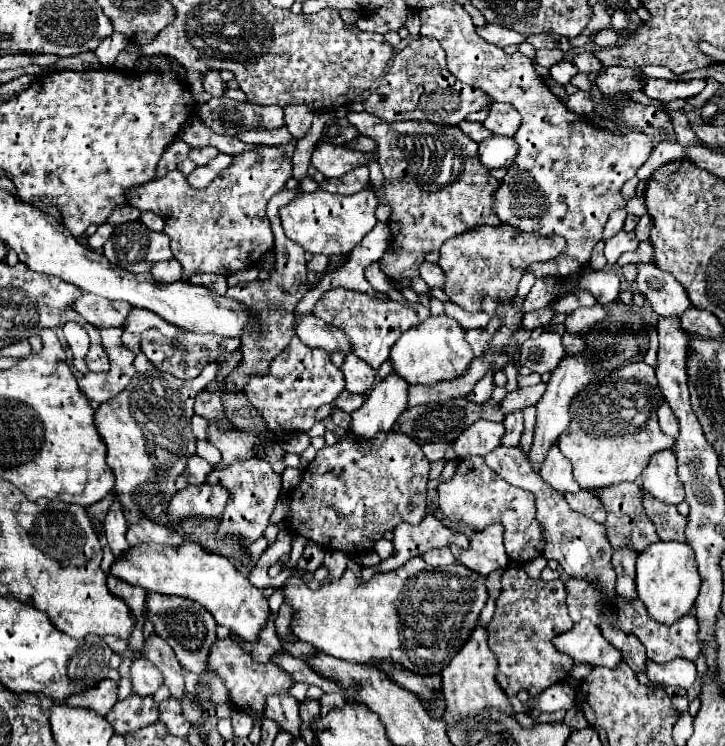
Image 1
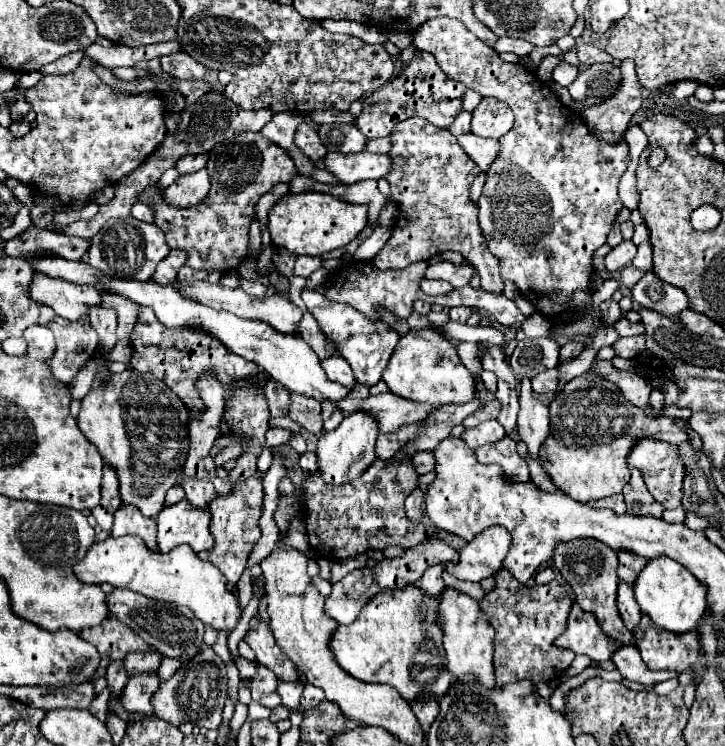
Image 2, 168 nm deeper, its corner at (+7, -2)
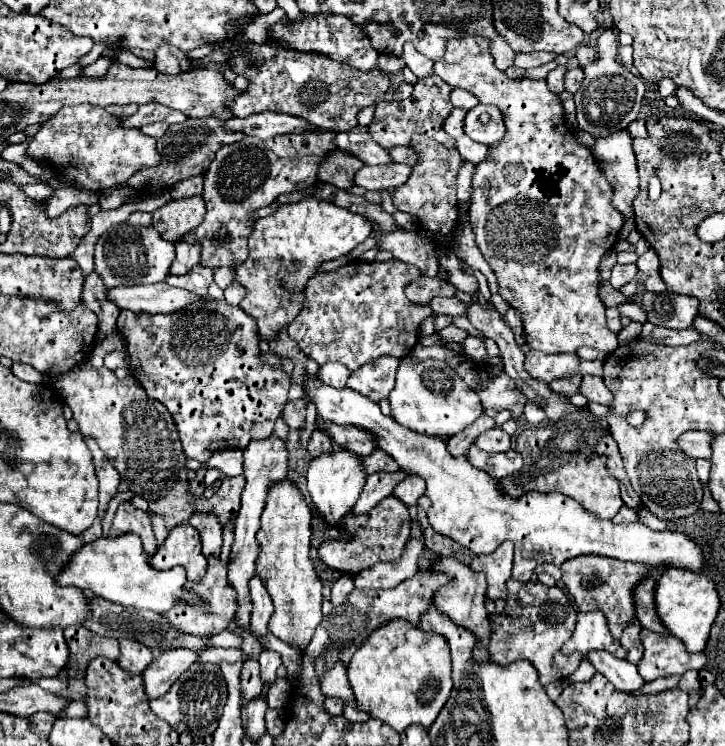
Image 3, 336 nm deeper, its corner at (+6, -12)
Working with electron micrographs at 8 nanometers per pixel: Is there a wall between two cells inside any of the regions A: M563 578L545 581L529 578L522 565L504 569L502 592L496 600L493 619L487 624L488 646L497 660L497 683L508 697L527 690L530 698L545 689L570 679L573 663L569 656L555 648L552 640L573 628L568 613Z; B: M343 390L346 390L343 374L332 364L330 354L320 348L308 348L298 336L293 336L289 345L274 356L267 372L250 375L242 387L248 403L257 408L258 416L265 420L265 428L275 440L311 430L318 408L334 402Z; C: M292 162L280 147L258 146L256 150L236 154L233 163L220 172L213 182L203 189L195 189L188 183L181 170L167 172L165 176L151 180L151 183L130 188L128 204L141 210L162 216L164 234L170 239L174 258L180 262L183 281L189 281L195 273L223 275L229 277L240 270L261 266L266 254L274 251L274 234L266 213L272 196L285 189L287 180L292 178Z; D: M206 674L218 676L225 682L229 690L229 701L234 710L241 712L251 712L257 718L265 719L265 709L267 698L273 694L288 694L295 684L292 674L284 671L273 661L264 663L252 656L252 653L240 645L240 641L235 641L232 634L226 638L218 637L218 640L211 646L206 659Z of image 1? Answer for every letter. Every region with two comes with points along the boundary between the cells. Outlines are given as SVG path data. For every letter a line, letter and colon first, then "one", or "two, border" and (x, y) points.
A: one
B: one
C: one
D: one

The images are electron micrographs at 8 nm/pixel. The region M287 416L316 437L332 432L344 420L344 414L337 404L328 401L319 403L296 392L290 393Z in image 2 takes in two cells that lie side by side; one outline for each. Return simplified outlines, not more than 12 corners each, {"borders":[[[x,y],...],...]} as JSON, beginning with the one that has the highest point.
{"borders":[[[290,393],[288,415],[311,436],[323,433],[321,403]],[[321,403],[323,433],[332,432],[344,420],[337,404]]]}

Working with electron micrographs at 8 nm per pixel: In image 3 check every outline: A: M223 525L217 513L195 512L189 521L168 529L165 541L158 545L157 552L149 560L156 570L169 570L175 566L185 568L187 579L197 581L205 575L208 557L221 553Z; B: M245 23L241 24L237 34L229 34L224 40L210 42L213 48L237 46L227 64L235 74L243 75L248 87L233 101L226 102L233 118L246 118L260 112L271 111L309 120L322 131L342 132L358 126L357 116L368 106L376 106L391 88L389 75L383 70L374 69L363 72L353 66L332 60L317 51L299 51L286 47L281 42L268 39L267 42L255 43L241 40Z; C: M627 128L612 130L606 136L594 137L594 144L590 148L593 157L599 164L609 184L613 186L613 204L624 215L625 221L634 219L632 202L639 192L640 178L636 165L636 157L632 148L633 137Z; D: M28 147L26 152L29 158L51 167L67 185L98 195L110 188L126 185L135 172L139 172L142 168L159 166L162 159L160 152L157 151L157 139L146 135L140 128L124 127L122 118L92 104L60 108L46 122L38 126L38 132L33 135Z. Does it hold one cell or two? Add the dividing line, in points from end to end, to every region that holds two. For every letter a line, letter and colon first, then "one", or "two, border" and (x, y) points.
A: two, border (188, 523), (197, 530), (201, 550), (207, 557)
B: one
C: one
D: one

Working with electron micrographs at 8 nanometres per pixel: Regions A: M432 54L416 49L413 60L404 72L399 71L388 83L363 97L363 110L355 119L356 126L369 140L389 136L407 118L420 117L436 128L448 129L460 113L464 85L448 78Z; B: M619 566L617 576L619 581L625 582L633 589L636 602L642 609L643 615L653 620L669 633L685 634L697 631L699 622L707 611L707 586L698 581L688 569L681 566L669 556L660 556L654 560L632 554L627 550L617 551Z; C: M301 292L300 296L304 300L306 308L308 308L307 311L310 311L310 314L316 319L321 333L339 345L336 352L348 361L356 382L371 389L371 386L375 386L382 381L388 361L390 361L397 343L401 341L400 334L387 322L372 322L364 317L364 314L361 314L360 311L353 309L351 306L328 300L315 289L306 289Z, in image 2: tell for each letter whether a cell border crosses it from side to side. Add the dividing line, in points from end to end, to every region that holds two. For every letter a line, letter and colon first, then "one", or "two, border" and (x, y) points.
A: one
B: two, border (649, 560), (636, 576), (632, 587)
C: one

